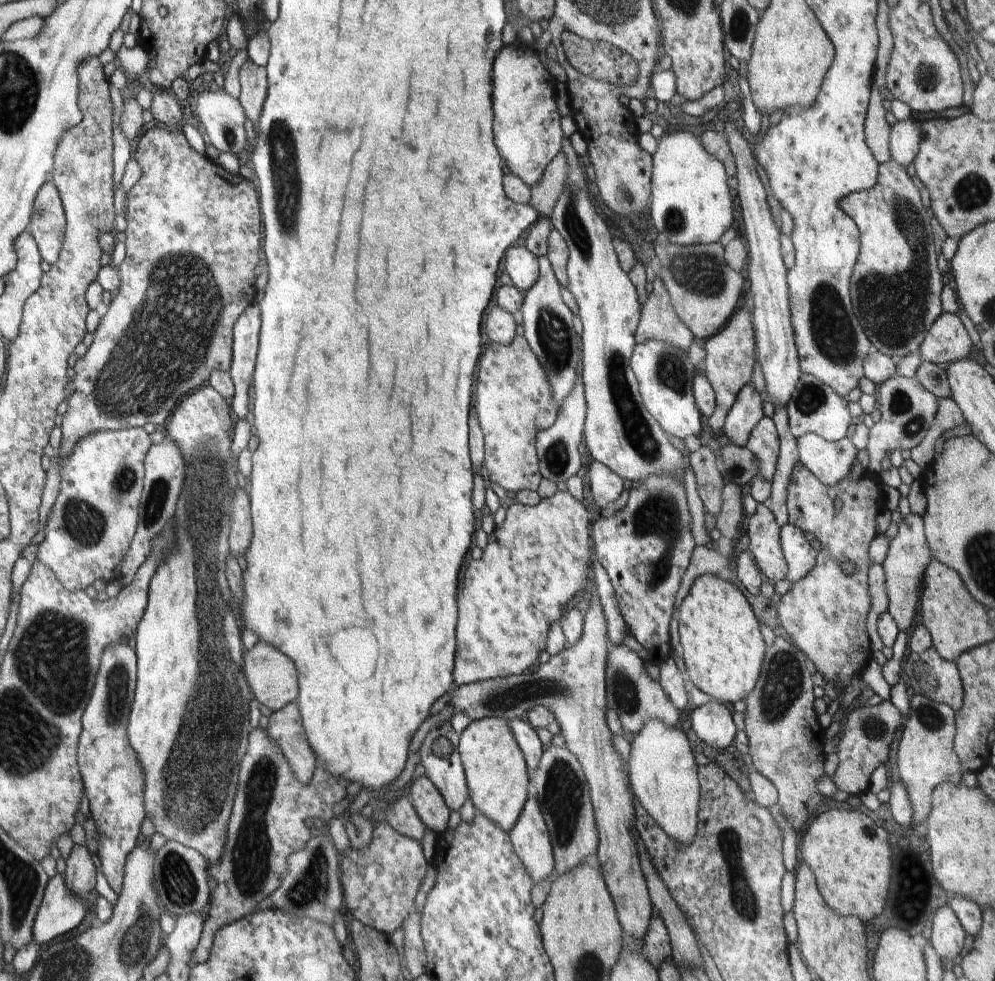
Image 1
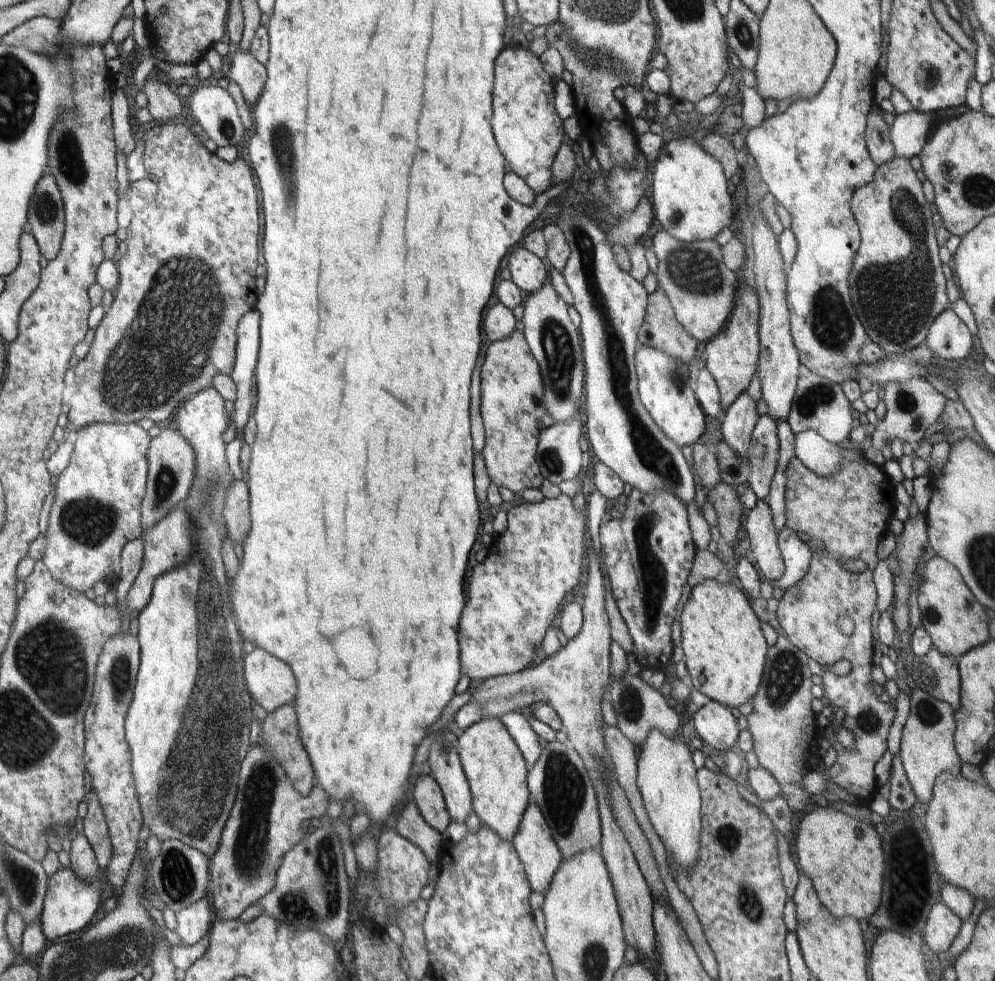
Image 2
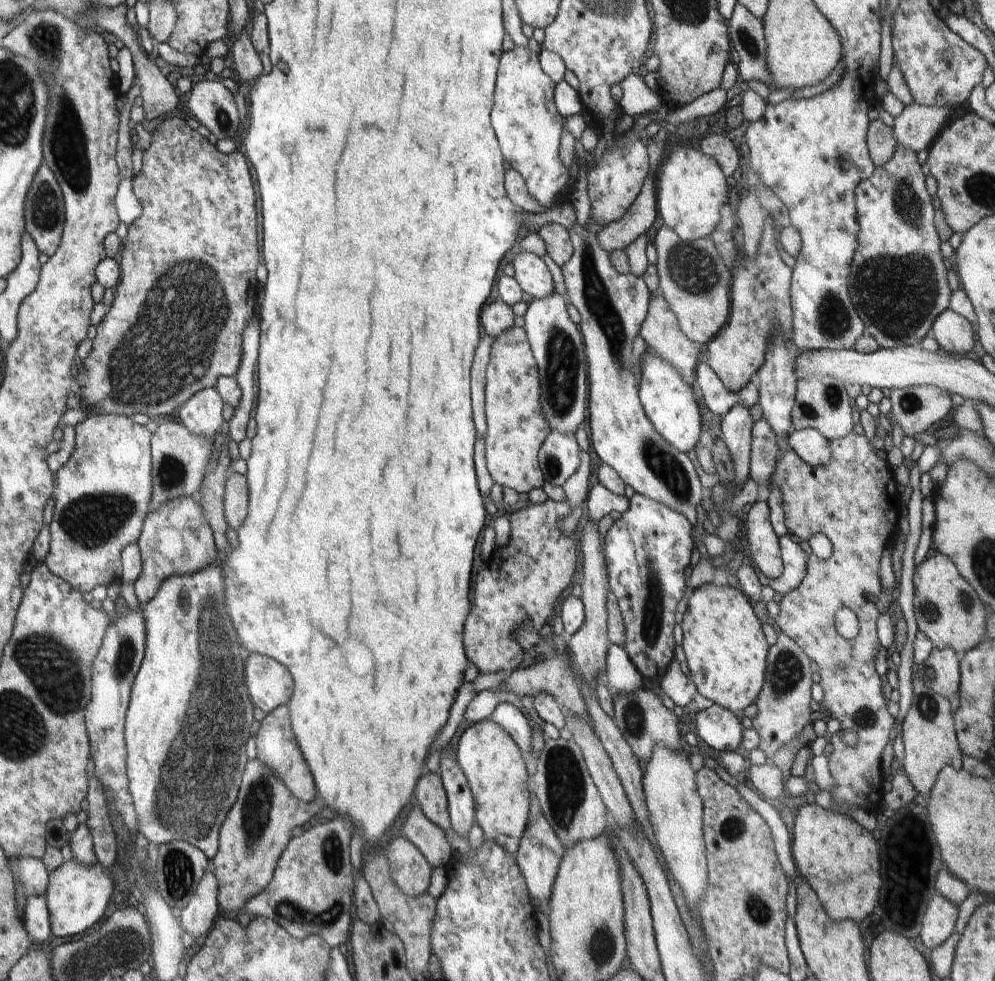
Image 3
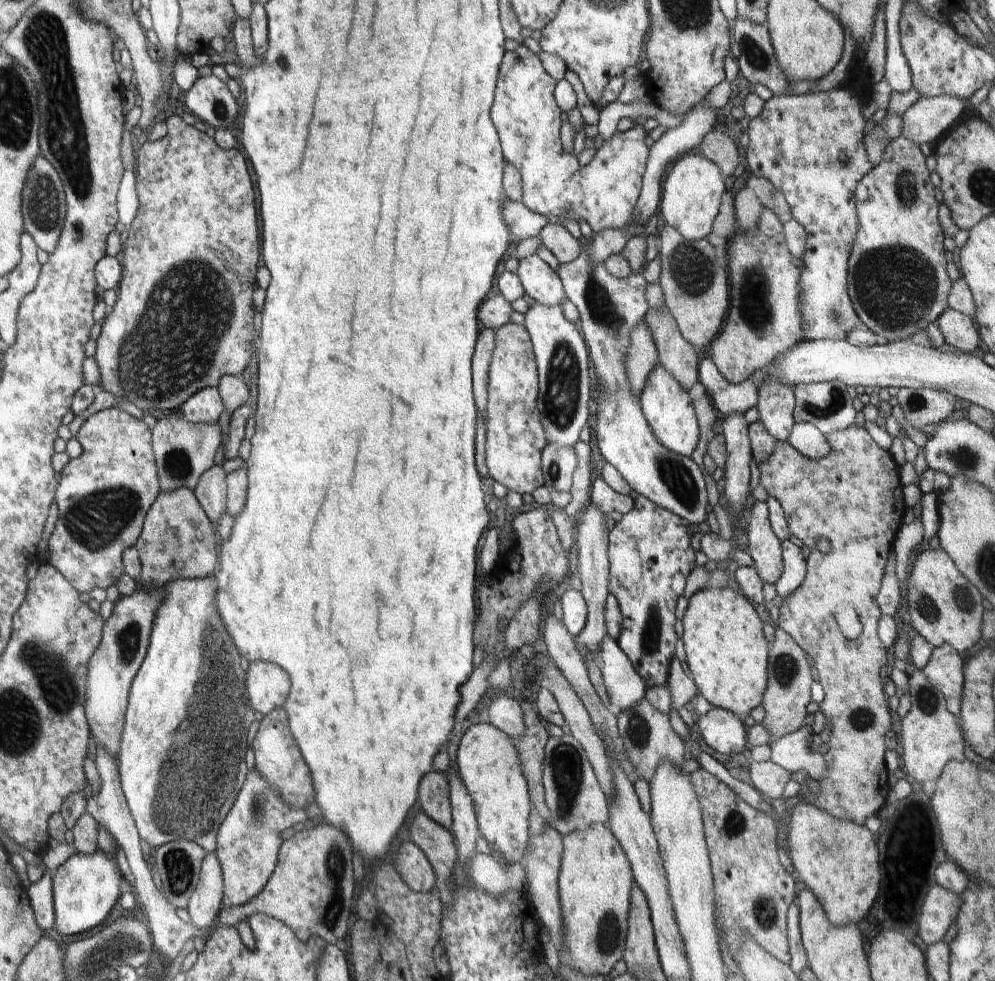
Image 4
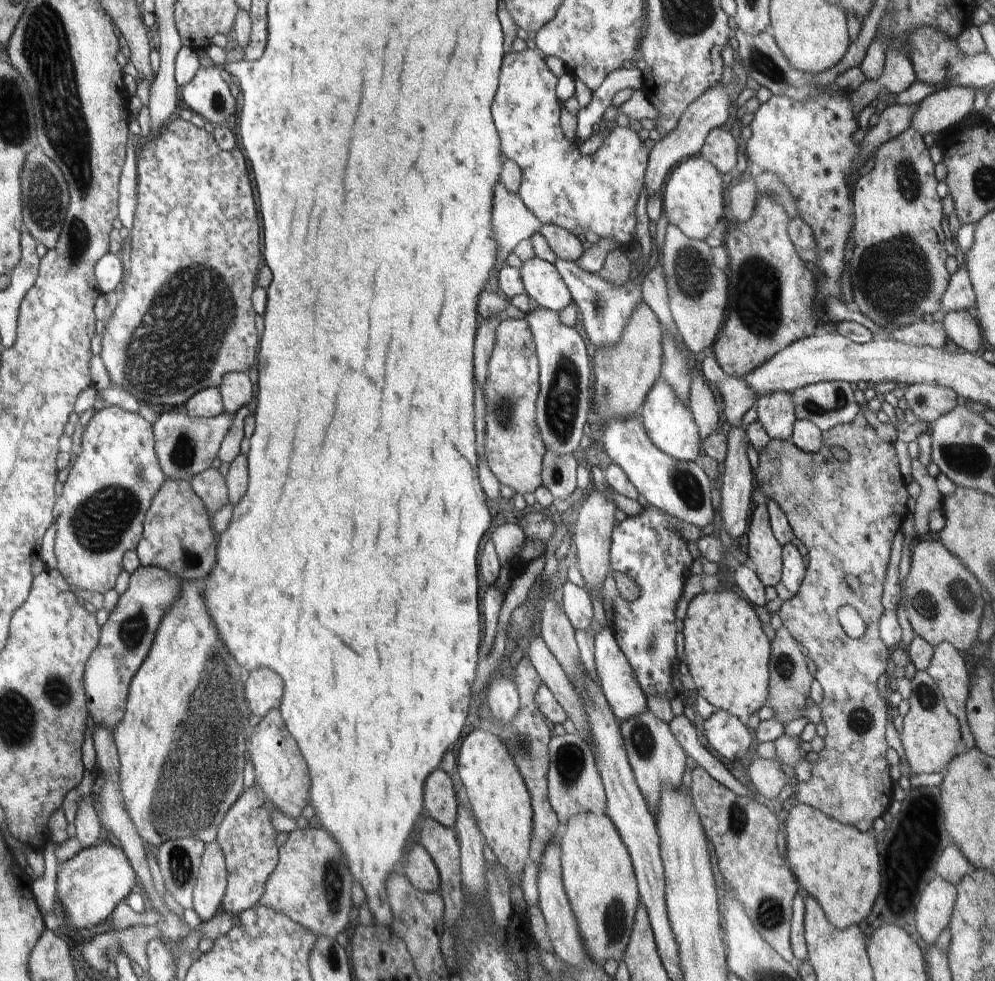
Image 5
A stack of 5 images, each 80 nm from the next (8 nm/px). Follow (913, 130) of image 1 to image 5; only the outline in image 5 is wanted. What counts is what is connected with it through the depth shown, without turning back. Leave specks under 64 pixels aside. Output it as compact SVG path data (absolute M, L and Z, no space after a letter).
M954 86L936 91L919 102L918 110L912 114L910 127L914 128L922 137L926 136L926 134L938 137L941 132L948 131L974 110L974 96L977 89L970 88L970 86Z

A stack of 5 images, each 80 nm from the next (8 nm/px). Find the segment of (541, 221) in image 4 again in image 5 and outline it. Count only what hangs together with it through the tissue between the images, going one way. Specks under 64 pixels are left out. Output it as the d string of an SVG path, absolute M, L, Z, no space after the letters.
M500 180L494 184L491 218L492 230L494 230L494 238L496 238L496 246L498 246L498 256L496 256L494 268L492 268L492 272L490 272L490 280L488 280L488 284L486 284L486 289L496 295L503 296L499 284L498 268L502 268L502 264L507 263L509 255L520 242L527 240L532 234L539 232L543 224L526 208L522 200L516 194L512 194L512 192L508 191L508 188L506 188Z

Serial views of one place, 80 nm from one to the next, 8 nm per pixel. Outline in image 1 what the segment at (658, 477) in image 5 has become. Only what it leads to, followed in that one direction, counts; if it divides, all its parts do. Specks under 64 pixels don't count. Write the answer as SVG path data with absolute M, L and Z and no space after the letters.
M570 139L561 142L561 153L567 162L566 180L555 202L551 217L548 219L569 248L567 260L568 290L574 295L582 324L582 357L580 375L585 394L585 421L583 437L586 440L589 459L605 464L623 480L642 480L648 475L674 475L683 484L682 453L667 438L657 420L646 410L639 384L630 366L635 330L641 317L641 306L637 288L628 275L620 268L619 260L612 244L612 236L606 222L596 213L588 198L588 182L580 169L579 156L575 153Z

